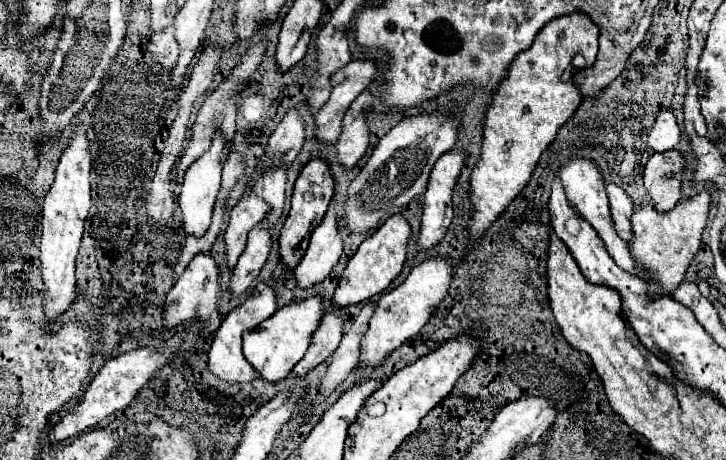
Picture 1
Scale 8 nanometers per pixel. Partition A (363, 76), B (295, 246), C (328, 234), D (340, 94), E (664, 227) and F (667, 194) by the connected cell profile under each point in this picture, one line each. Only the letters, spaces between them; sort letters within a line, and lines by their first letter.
A D
B
C
E
F

